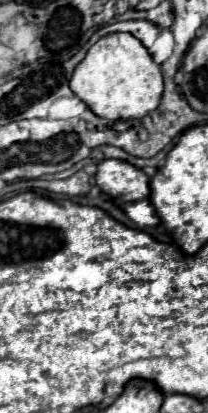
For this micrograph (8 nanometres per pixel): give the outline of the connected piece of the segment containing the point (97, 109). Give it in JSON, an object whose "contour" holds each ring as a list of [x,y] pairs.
{"contour":[[[107,34],[103,36],[99,42],[95,42],[87,56],[77,64],[73,76],[71,76],[71,90],[77,98],[81,98],[87,108],[97,114],[99,118],[105,120],[137,120],[137,118],[145,118],[145,114],[151,114],[163,96],[163,76],[161,76],[161,66],[153,62],[151,54],[147,52],[147,48],[131,34]]]}

